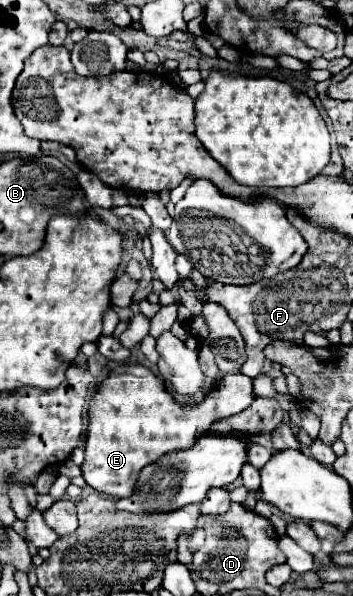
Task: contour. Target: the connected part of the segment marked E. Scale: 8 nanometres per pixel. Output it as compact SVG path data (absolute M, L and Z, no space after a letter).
M119 365L99 385L89 403L85 463L81 465L83 479L99 493L117 499L129 497L145 465L155 463L165 453L187 449L199 435L209 431L215 421L241 413L253 399L253 379L235 373L221 377L221 381L205 393L201 403L181 405L165 389L163 379L145 365Z

